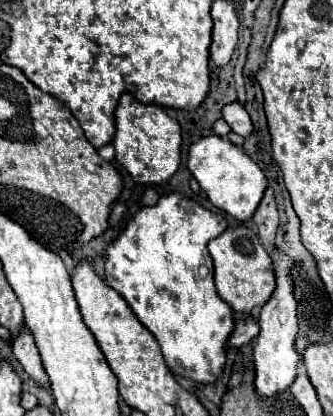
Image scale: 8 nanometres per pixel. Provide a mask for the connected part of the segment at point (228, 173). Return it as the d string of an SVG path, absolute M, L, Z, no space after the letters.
M211 135L193 143L189 149L187 167L199 181L201 189L207 193L209 201L239 221L247 221L253 217L267 189L267 179L259 169L259 165L239 147L235 147L227 137Z

